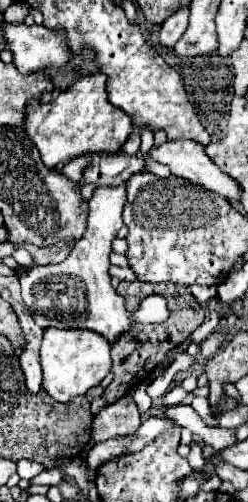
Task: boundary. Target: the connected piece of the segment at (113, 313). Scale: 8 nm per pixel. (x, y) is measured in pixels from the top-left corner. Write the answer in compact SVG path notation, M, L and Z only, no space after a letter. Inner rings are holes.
M127 185L119 187L97 187L89 199L87 213L87 231L77 241L63 263L43 265L25 271L21 281L21 295L27 311L33 315L39 327L59 327L59 329L91 329L101 333L107 341L115 341L121 333L131 329L133 323L163 323L169 317L167 301L161 295L149 295L141 303L141 311L129 313L125 301L111 287L109 275L109 255L111 243L117 237L117 231L123 227L123 205L127 197Z

